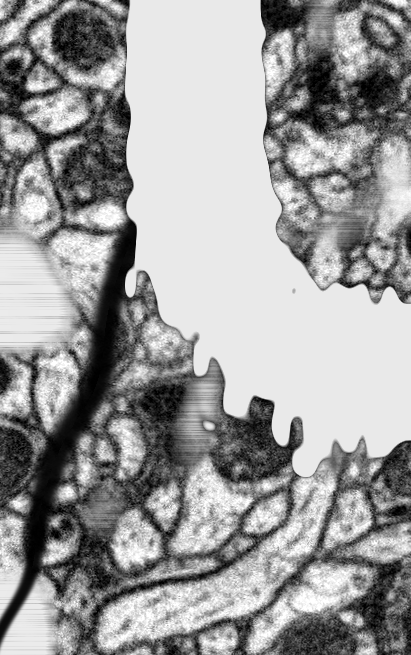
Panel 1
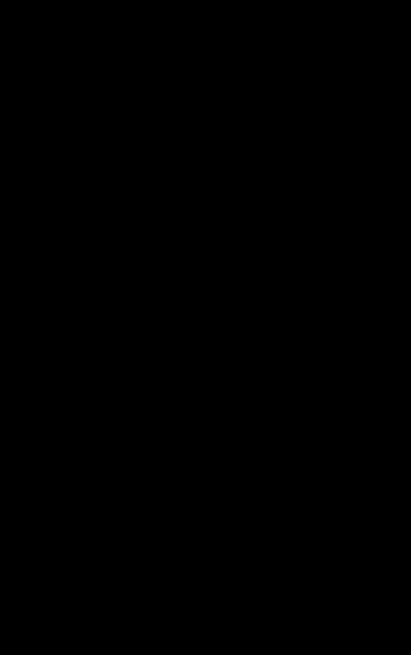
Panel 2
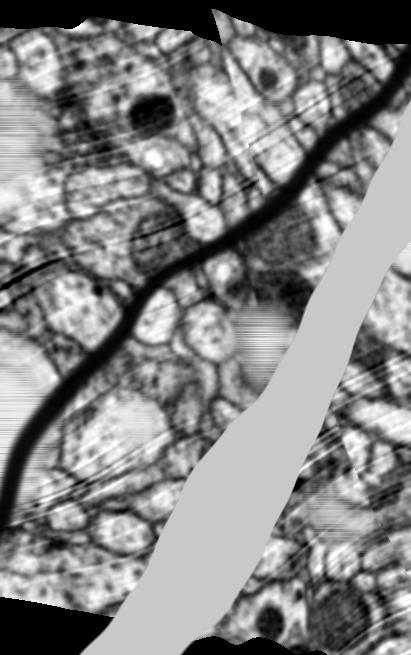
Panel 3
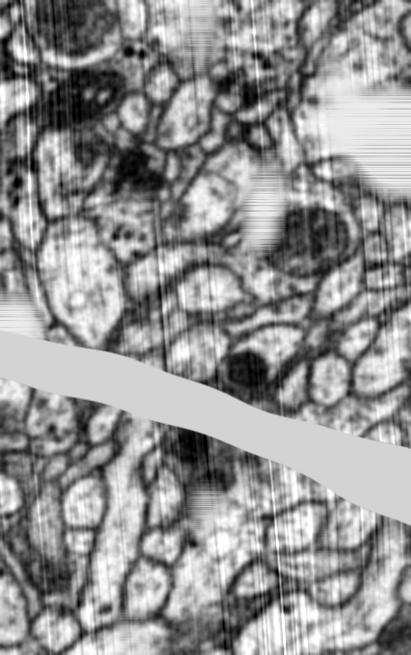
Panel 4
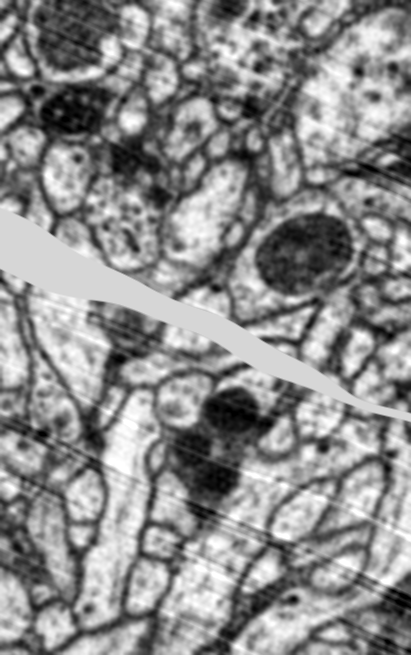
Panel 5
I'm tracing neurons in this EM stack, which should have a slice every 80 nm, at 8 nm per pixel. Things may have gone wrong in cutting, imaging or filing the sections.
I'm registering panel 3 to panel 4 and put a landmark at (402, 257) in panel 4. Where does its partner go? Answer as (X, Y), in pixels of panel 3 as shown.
(193, 156)

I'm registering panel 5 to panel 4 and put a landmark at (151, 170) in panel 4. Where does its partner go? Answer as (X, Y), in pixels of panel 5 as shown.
(149, 181)

